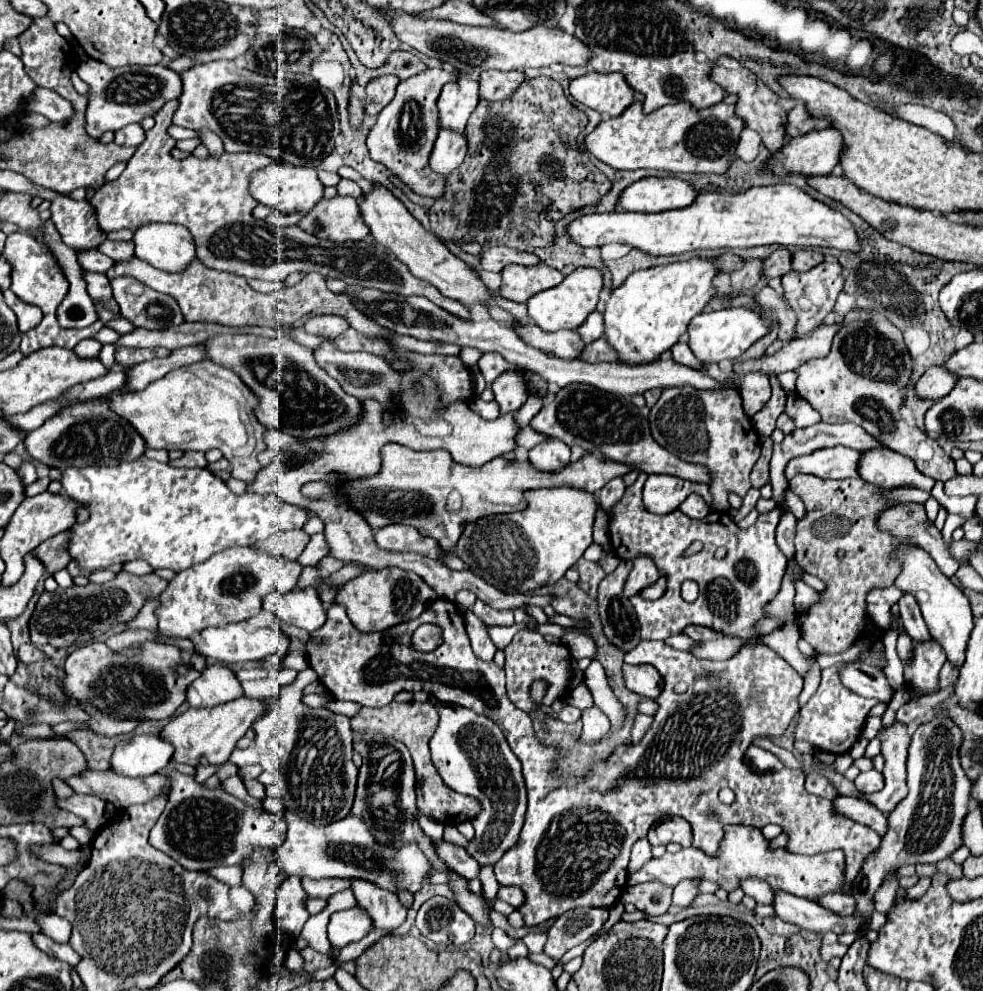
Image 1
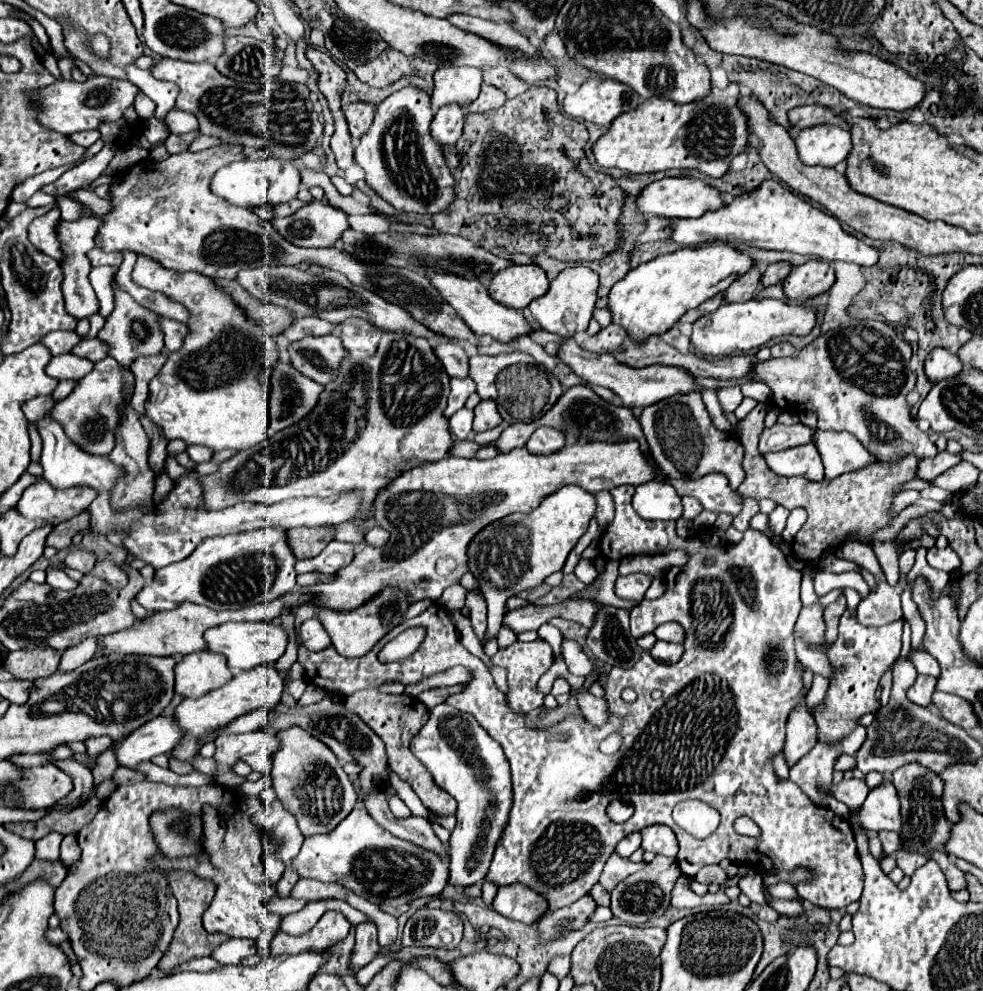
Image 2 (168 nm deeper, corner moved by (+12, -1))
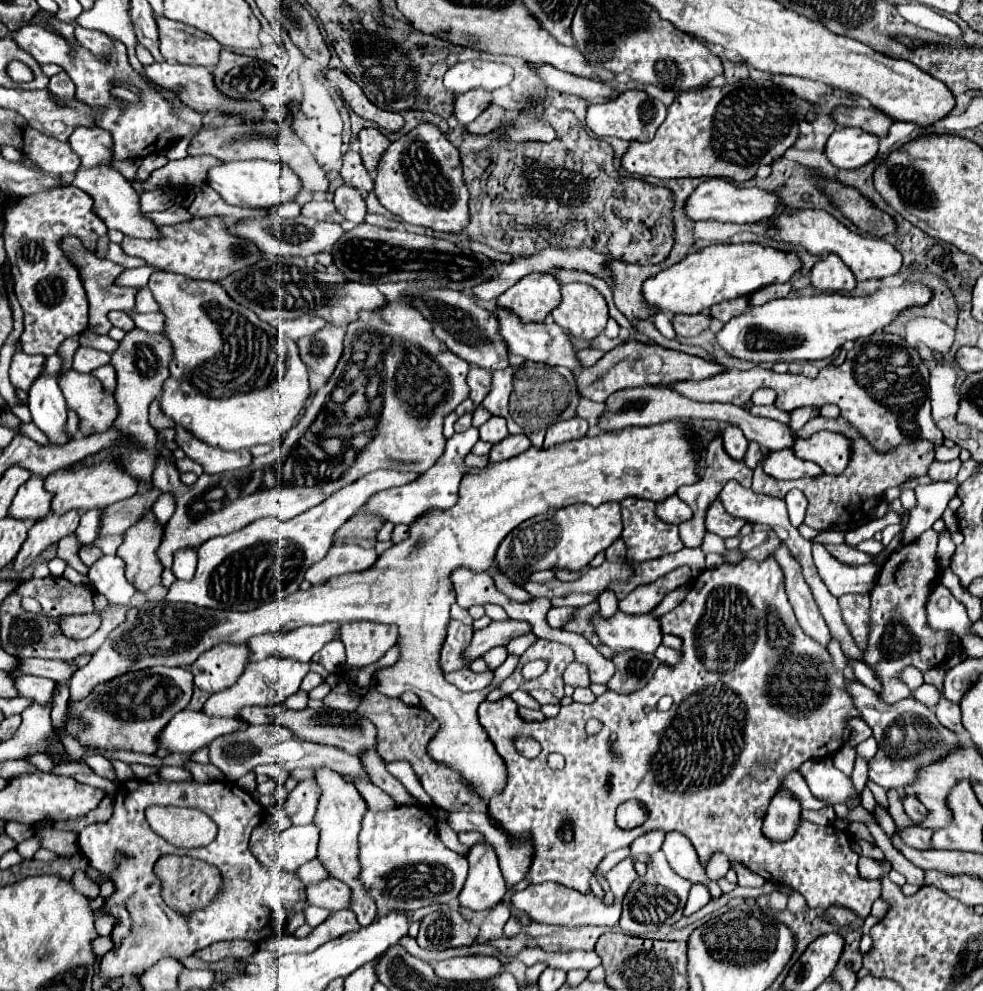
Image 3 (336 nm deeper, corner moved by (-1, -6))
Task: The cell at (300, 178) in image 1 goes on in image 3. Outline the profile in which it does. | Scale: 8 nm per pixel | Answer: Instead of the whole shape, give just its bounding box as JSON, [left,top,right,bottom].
[207,160,301,208]

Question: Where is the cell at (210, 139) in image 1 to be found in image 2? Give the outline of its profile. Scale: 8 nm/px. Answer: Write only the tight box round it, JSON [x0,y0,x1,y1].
[166,109,198,133]

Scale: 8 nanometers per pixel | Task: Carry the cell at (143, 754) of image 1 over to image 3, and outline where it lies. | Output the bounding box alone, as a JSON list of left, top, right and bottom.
[159,710,241,754]

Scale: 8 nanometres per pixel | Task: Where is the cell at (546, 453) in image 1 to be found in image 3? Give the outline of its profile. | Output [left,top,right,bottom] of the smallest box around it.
[543,416,587,448]

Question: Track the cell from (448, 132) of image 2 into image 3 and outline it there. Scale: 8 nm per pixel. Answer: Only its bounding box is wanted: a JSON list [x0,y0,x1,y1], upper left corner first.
[455,88,491,126]

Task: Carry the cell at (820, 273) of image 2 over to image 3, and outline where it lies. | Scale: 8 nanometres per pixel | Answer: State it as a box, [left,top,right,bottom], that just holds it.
[811,256,857,292]

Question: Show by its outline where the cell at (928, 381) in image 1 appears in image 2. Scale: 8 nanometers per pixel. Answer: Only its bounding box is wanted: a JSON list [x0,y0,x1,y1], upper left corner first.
[924,349,962,383]

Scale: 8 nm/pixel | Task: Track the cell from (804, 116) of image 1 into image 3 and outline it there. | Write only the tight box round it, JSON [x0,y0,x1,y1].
[833,106,893,138]

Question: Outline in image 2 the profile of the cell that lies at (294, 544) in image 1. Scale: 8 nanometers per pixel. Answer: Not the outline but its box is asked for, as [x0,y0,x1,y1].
[288,527,332,559]

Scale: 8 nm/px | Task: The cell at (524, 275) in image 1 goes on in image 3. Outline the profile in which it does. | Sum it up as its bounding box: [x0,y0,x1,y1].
[497,274,559,324]

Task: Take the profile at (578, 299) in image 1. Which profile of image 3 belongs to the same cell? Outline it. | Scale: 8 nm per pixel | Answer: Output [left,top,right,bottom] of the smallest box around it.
[551,282,609,338]

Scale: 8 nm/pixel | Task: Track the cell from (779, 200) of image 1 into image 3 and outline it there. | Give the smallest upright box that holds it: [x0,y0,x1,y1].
[773,210,901,280]

